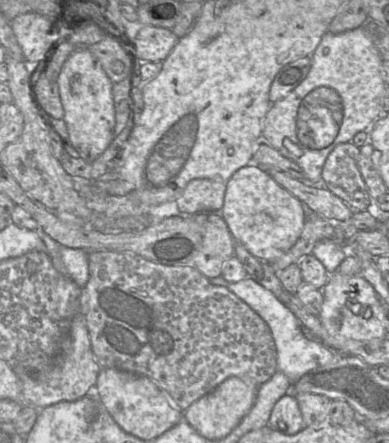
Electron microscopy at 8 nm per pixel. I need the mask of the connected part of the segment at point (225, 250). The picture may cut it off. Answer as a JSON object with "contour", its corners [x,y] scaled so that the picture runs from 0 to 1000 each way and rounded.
{"contour":[[[563,479],[476,485],[499,492],[522,517],[514,562],[496,600],[535,630],[568,623],[576,594],[602,578],[604,542]]]}

